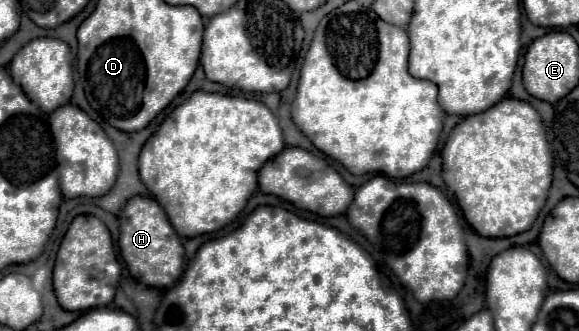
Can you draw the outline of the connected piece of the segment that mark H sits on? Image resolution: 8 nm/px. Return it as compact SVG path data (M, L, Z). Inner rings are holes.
M132 197L120 213L120 253L134 279L148 287L172 287L184 269L184 247L164 209L152 197Z

